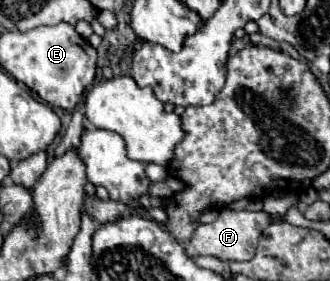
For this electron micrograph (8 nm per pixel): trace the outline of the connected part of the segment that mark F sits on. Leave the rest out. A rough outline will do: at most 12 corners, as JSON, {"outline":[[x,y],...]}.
{"outline":[[220,210],[186,254],[246,262],[272,224],[266,212]]}

